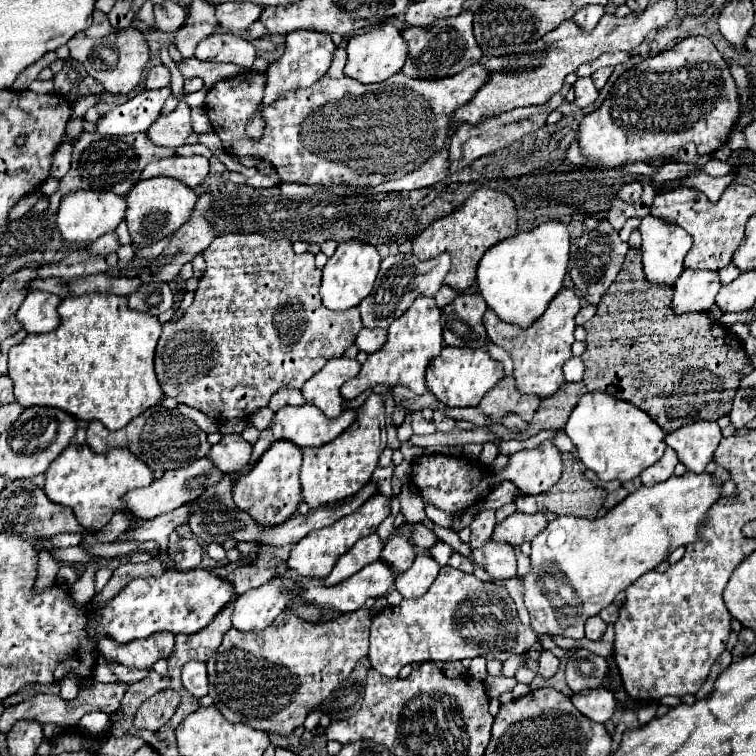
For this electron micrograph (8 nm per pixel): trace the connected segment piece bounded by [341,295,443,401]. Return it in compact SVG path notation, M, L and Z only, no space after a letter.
M421 295L413 301L413 307L409 307L409 311L401 319L395 319L391 323L387 343L379 351L367 357L359 375L355 379L349 379L341 387L341 395L345 401L351 401L357 395L361 395L365 389L375 387L375 385L387 385L387 387L403 385L403 387L409 387L413 393L425 393L427 391L425 387L427 365L433 357L441 353L441 349L443 349L441 311L435 305L435 299Z

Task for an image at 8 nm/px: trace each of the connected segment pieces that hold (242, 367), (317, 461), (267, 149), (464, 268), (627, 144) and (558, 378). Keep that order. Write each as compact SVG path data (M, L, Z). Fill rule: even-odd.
M229 233L215 237L203 251L203 257L207 269L199 279L193 305L181 319L163 325L157 343L155 371L167 397L199 409L215 421L249 419L255 411L269 405L277 389L301 389L329 359L341 357L363 329L357 307L349 311L329 311L321 303L321 269L315 267L315 257L311 253L297 255L285 239L275 241L257 233Z
M371 395L363 407L357 409L355 423L343 431L331 443L315 449L303 449L303 465L301 465L301 489L303 499L311 509L319 505L331 505L355 495L363 485L369 483L381 451L387 447L387 431L385 431L385 405L381 395Z
M337 47L329 71L313 85L297 91L283 93L275 103L263 109L267 127L265 135L259 141L245 137L245 125L249 117L259 111L265 77L261 73L239 73L235 77L215 83L205 97L205 111L213 125L213 131L219 135L225 153L235 157L257 157L269 161L283 183L305 183L305 185L357 185L357 187L377 187L379 183L399 179L409 171L417 169L429 155L435 155L447 141L451 131L451 115L457 107L469 103L469 99L479 91L489 71L483 63L467 67L465 71L449 79L409 79L401 71L387 79L385 83L363 85L355 79L345 79L345 49Z
M481 187L475 191L463 207L459 207L449 217L443 217L435 223L431 223L419 237L413 239L413 255L421 261L439 257L441 253L447 253L451 257L451 271L445 277L445 285L451 289L463 293L475 285L475 271L485 255L485 251L503 239L509 239L517 235L517 209L515 203L489 187Z
M687 37L673 49L633 65L613 83L609 95L611 97L607 97L597 111L585 115L579 125L579 145L595 171L619 169L623 161L647 163L653 157L671 157L689 141L695 141L701 155L709 155L729 139L741 117L741 101L735 79L729 73L725 59L707 37Z
M563 289L547 307L547 311L543 313L541 319L537 319L533 323L533 327L529 329L521 329L521 327L513 327L505 321L501 321L491 309L487 309L483 323L489 335L489 341L493 341L495 345L503 347L513 363L515 363L515 385L521 393L527 395L539 395L549 397L553 395L563 383L563 363L567 359L571 359L571 345L575 341L573 331L575 331L575 315L581 309L577 295L571 289Z

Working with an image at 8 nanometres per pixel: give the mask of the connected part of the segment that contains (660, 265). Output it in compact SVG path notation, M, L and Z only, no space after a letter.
M653 217L641 219L639 231L643 237L645 279L671 287L683 273L683 257L691 247L691 237L685 229L673 227L673 223L661 223L661 219Z

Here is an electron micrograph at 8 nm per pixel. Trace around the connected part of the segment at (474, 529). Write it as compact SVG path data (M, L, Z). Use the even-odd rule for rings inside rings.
M481 511L473 523L471 523L471 541L469 545L475 549L475 547L481 547L483 543L487 543L493 535L493 529L495 529L495 511Z

